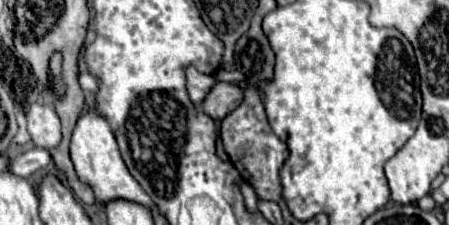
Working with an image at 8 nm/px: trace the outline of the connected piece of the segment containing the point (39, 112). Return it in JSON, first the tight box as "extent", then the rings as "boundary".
{"extent":[25,104,61,148],"boundary":[[[31,104],[25,112],[27,130],[39,148],[55,148],[61,142],[61,122],[47,104]]]}

